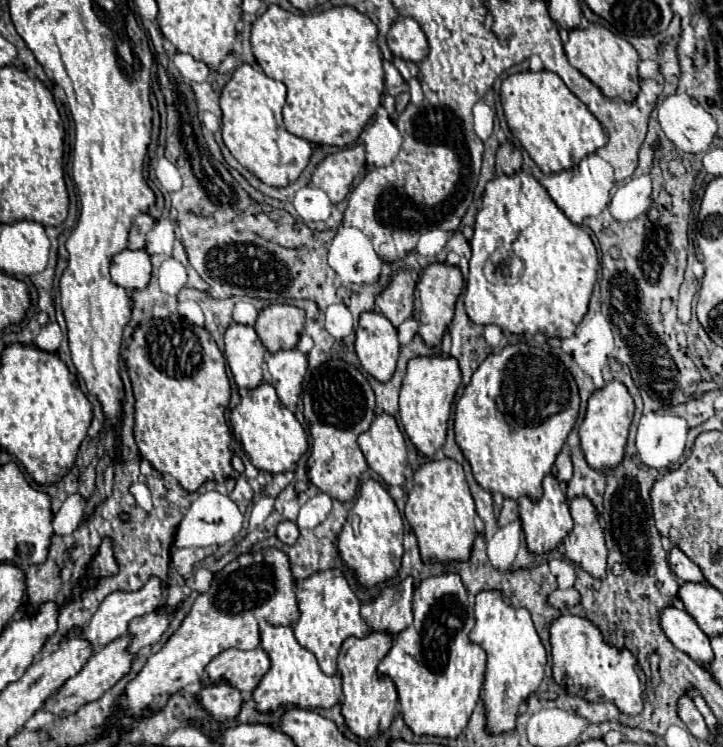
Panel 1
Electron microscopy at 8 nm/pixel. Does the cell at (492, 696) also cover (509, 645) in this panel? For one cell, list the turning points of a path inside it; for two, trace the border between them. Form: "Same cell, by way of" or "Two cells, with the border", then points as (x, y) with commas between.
Same cell, by way of (495, 671)

